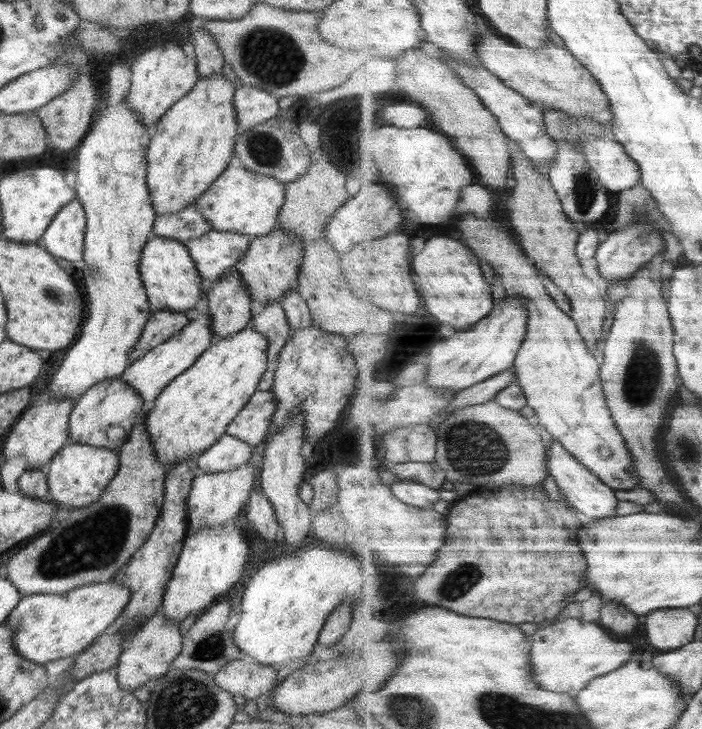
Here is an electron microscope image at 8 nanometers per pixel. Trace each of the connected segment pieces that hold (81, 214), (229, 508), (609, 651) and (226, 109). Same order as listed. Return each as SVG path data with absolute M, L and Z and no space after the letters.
M75 197L56 213L39 243L54 258L61 258L68 262L81 261L86 223L85 210Z
M246 463L236 470L226 472L208 472L193 478L190 489L188 505L188 530L187 534L194 534L199 528L208 526L218 528L227 522L241 518L244 504L249 500L250 493L258 485L258 466Z
M562 617L550 621L533 634L532 665L535 681L554 692L582 692L596 678L622 668L634 656L636 646L612 638L600 622Z
M221 74L199 78L196 86L176 105L164 112L164 117L152 127L149 147L146 155L147 173L146 185L150 191L152 206L156 214L176 214L195 200L216 178L234 161L234 142L240 128L234 109L235 85Z

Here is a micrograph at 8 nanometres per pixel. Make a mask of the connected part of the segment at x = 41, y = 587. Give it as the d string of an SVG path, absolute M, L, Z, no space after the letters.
M144 407L143 420L139 420L127 435L121 449L118 451L119 467L102 491L100 498L90 506L74 508L68 519L52 522L49 529L41 533L26 546L18 547L11 558L7 560L7 579L16 586L22 596L41 593L62 595L80 586L96 582L108 582L131 559L150 536L164 502L165 478L168 468L157 461L155 450L149 442L148 431L145 430L145 414L151 409Z

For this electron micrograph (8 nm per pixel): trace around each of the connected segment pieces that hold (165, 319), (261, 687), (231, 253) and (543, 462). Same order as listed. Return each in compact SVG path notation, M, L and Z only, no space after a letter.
M151 311L146 326L131 350L131 362L138 360L148 351L154 349L159 344L166 342L171 336L180 332L189 323L188 318L181 313L172 311Z
M234 660L213 674L214 682L230 694L256 700L261 694L272 692L278 684L278 669L254 660Z
M210 229L188 242L188 252L204 280L220 280L248 250L251 237L236 232Z
M496 400L458 409L441 423L438 433L436 463L447 472L450 481L490 489L515 484L532 487L542 485L551 474L550 448L546 446L542 434L519 410L506 408Z

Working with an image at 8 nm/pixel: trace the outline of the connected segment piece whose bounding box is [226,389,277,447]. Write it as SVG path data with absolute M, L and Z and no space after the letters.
M256 389L254 395L240 410L238 416L228 425L226 434L249 444L258 446L266 440L271 427L271 418L276 410L274 393Z

